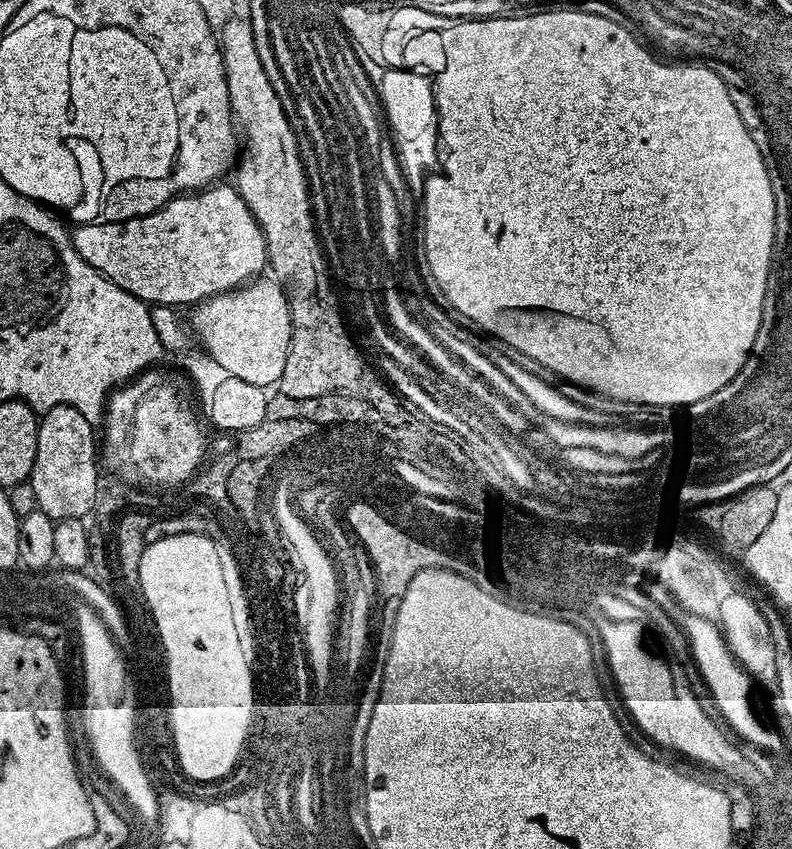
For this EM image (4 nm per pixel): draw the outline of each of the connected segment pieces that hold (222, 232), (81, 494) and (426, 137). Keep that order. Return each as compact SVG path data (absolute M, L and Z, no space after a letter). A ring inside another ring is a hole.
M216 182L199 191L178 194L167 200L162 207L145 216L117 220L115 222L89 222L76 224L71 229L72 248L89 264L94 266L110 282L122 290L137 296L149 306L195 306L223 292L230 292L265 271L268 251L262 230L254 214L246 206L231 183Z
M59 404L39 417L38 450L34 458L30 482L34 486L34 494L38 498L37 509L45 512L51 520L81 519L87 512L93 511L95 502L95 486L98 477L96 470L96 436L92 433L93 421L84 417L70 405Z
M403 66L388 68L380 77L375 77L375 95L384 103L383 115L388 115L386 124L396 135L394 147L405 169L417 168L424 172L428 164L438 160L438 133L436 130L436 94L434 84L424 72L414 72Z

